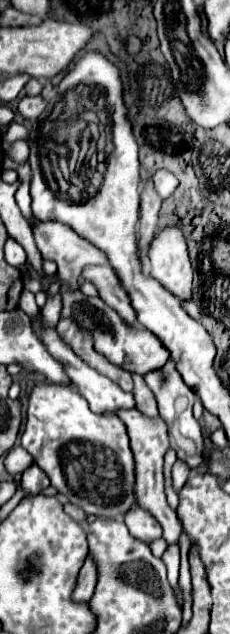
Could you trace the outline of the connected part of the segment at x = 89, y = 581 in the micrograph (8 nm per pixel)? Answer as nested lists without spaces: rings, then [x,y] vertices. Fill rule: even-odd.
[[[86,558],[86,562],[78,574],[76,588],[72,592],[72,600],[74,602],[90,602],[90,598],[94,594],[94,586],[96,586],[96,564],[90,558]]]

